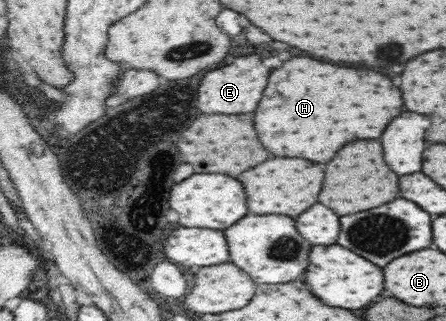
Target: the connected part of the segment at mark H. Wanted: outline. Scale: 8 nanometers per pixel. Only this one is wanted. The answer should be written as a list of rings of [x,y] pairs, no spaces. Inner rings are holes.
[[[309,57],[285,61],[269,75],[263,99],[255,109],[259,141],[277,157],[303,157],[315,163],[329,163],[349,141],[377,139],[389,121],[403,111],[401,91],[389,79],[398,74],[388,68],[380,72],[383,75],[369,69],[337,69]]]

